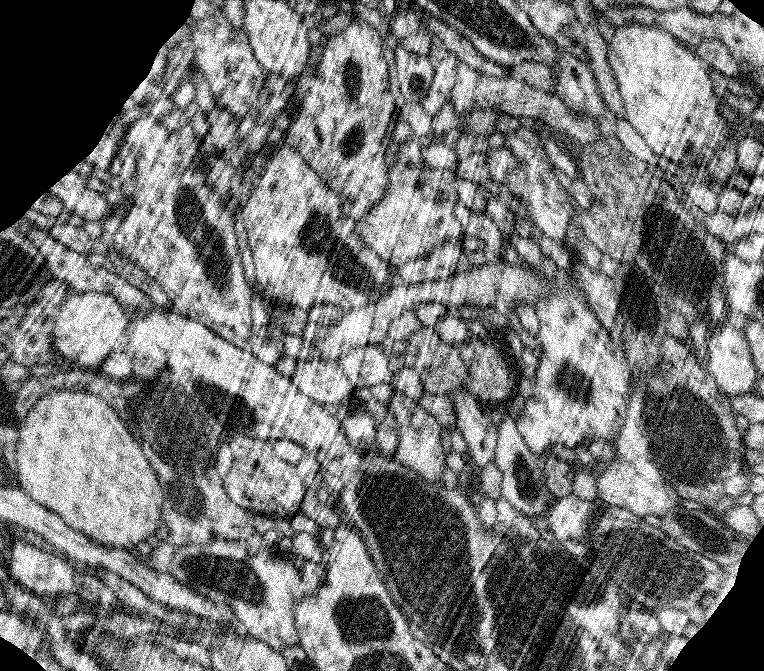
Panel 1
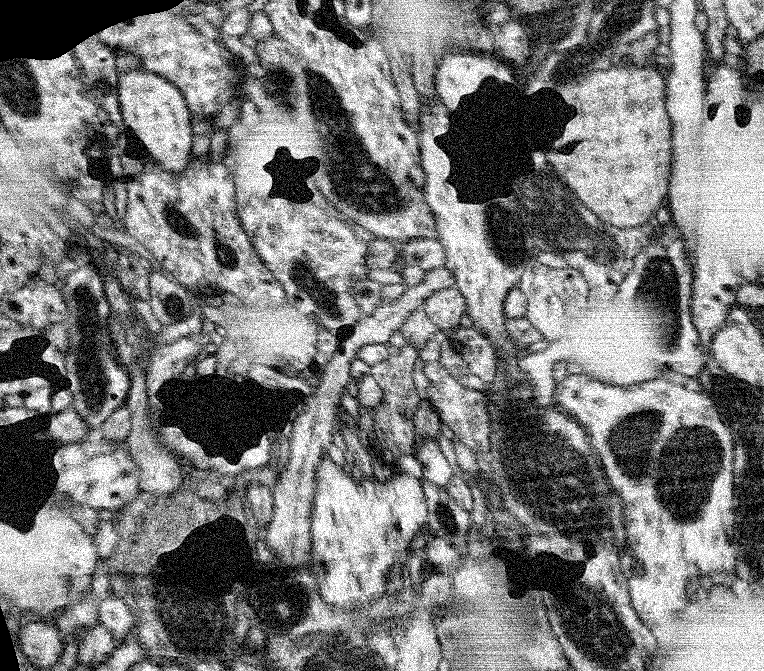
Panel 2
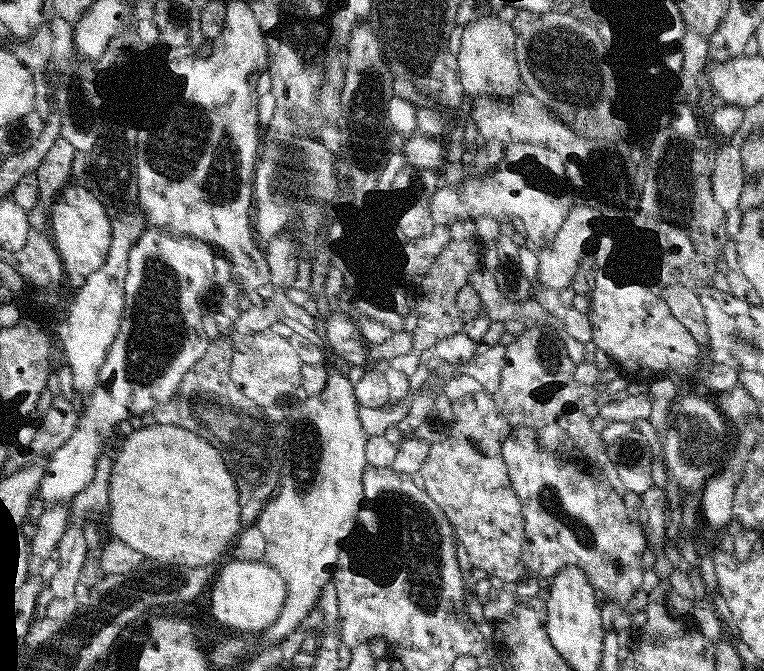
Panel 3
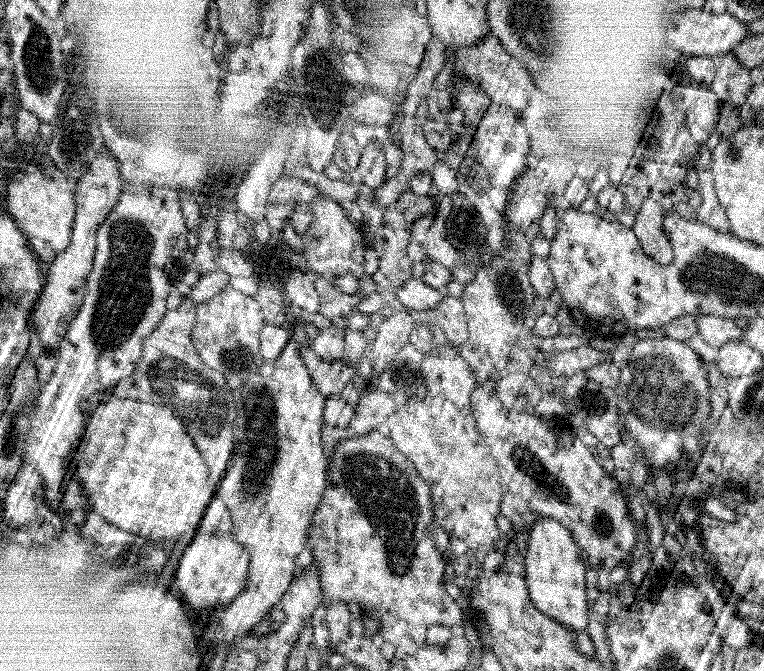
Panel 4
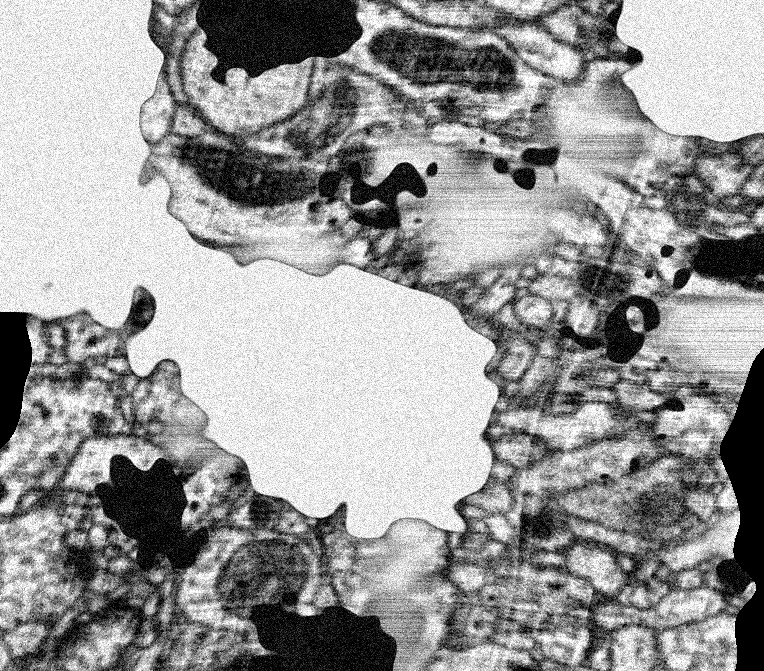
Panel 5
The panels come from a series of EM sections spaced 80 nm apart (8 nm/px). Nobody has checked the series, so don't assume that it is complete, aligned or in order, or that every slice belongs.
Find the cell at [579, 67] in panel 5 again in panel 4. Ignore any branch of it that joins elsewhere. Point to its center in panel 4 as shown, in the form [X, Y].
[98, 193]

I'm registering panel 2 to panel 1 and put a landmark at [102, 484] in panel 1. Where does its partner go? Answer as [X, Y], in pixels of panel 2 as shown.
[624, 160]

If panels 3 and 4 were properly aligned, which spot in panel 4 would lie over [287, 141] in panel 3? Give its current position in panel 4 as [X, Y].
[243, 92]

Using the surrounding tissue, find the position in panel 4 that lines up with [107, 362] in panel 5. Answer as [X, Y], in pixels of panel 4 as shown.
[456, 582]

